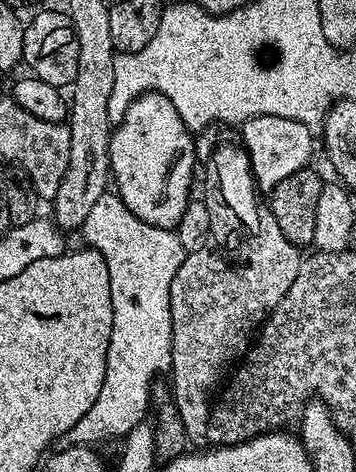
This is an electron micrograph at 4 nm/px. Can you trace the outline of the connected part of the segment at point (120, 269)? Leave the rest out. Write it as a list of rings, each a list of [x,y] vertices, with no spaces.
[[[106,195],[95,199],[95,204],[91,207],[87,219],[81,224],[79,230],[80,236],[85,236],[84,244],[90,249],[99,251],[99,255],[103,255],[103,259],[107,263],[107,271],[111,275],[111,307],[113,308],[113,326],[111,327],[111,343],[107,347],[107,375],[103,387],[99,391],[95,403],[91,407],[91,411],[87,411],[87,415],[83,415],[83,419],[79,419],[79,423],[75,423],[75,427],[71,427],[71,431],[67,431],[63,435],[59,435],[54,441],[53,447],[55,451],[65,451],[71,445],[88,445],[90,447],[100,446],[100,441],[117,441],[120,442],[126,438],[133,428],[137,428],[146,420],[148,413],[151,413],[151,394],[155,388],[156,379],[160,373],[168,374],[171,370],[171,279],[175,279],[175,271],[179,271],[179,267],[185,258],[185,248],[183,243],[179,243],[176,232],[163,227],[155,227],[151,223],[143,223],[143,219],[139,219],[139,215],[135,215],[129,208],[121,202],[121,198],[116,195]]]

